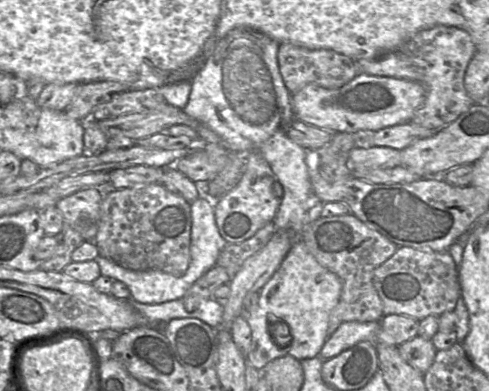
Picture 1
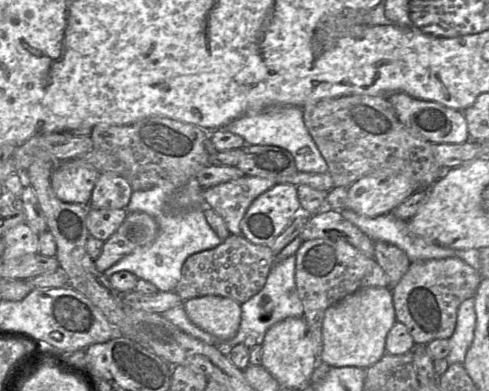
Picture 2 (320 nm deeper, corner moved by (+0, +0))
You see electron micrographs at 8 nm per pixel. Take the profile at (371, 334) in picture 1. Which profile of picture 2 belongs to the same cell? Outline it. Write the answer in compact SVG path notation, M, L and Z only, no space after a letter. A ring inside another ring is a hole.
M365 287L326 309L322 324L322 351L319 360L333 368L367 369L386 353L386 337L396 322L390 288Z

